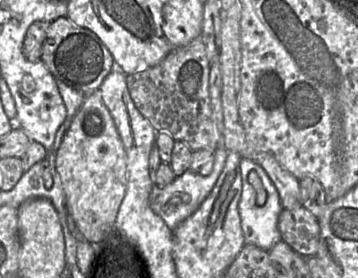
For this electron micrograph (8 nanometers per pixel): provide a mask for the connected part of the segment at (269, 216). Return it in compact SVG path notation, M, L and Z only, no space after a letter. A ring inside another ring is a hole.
M242 158L238 170L242 178L239 214L245 241L260 249L270 251L281 240L278 229L279 215L284 209L279 193L265 170L254 161Z

